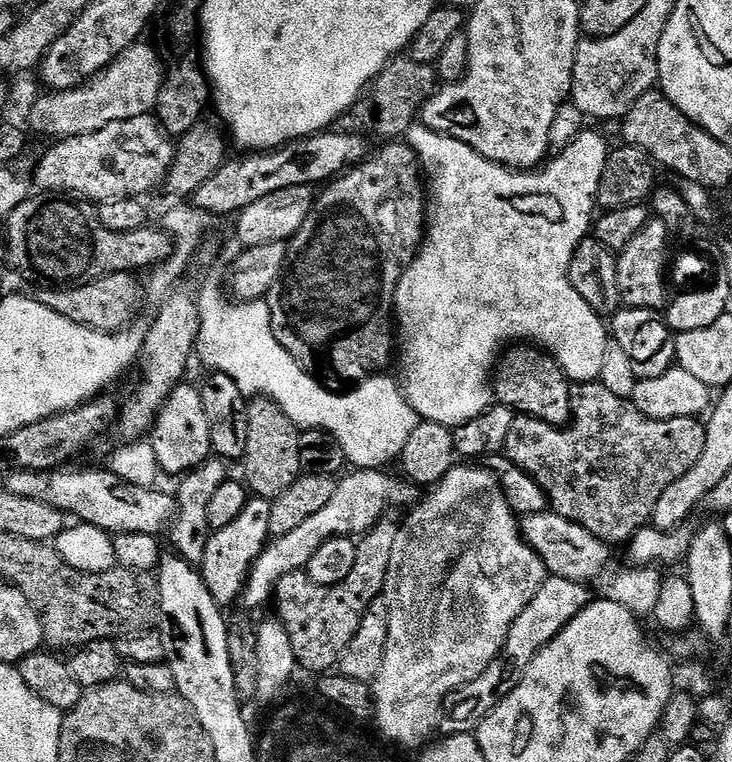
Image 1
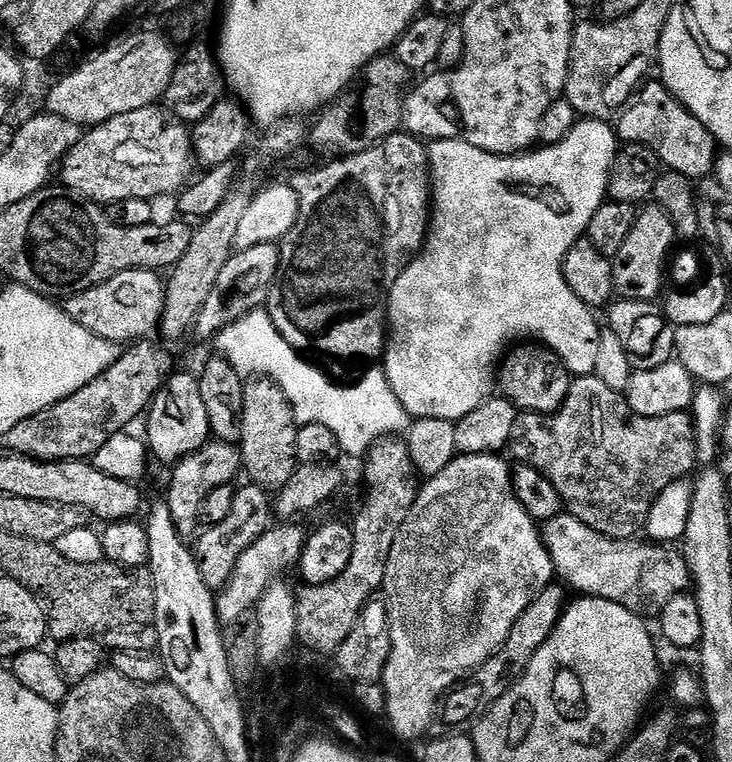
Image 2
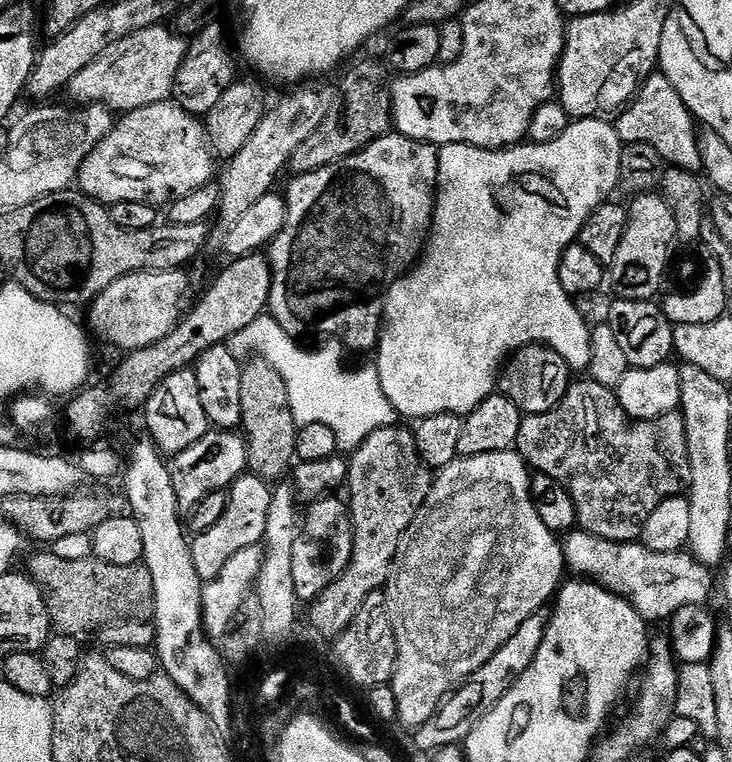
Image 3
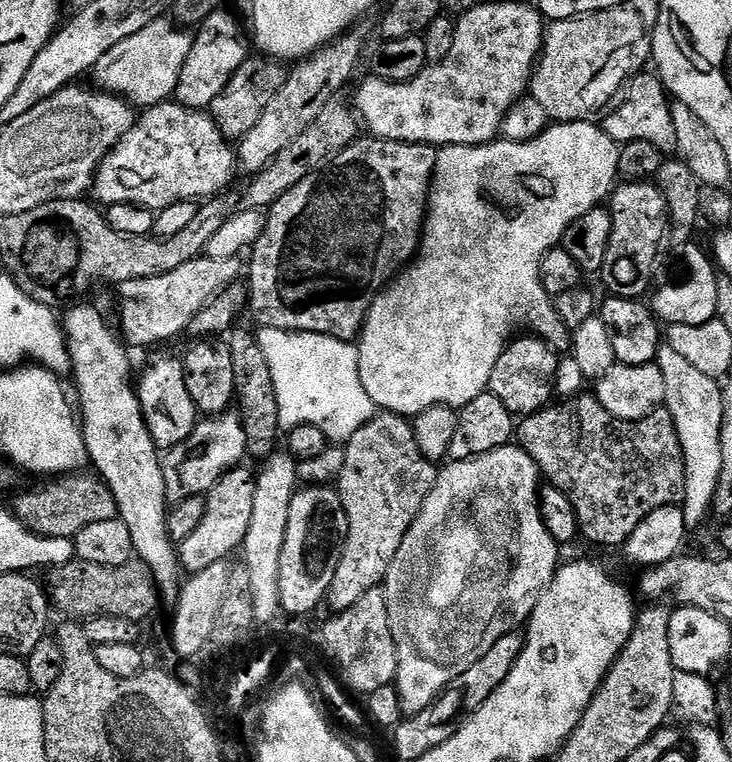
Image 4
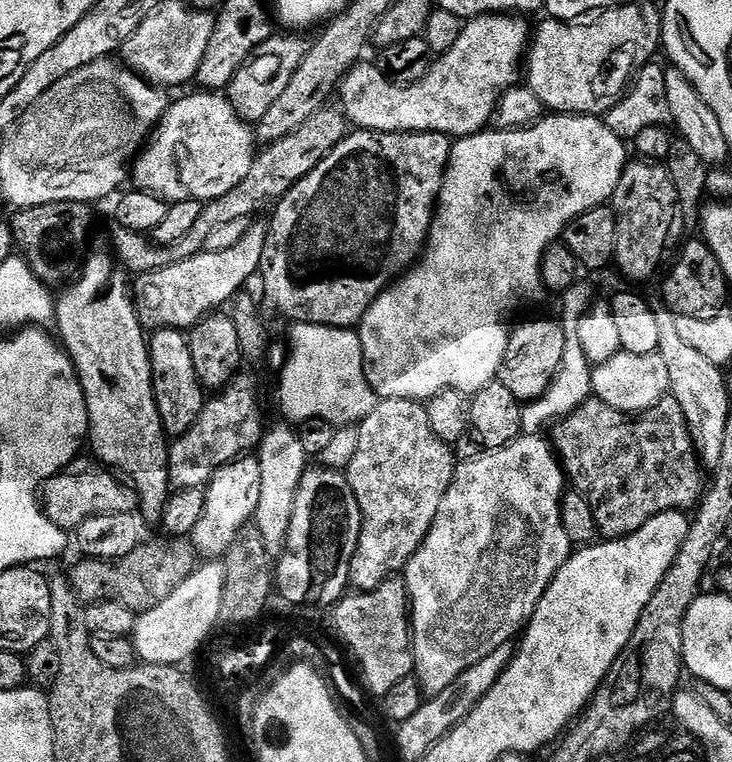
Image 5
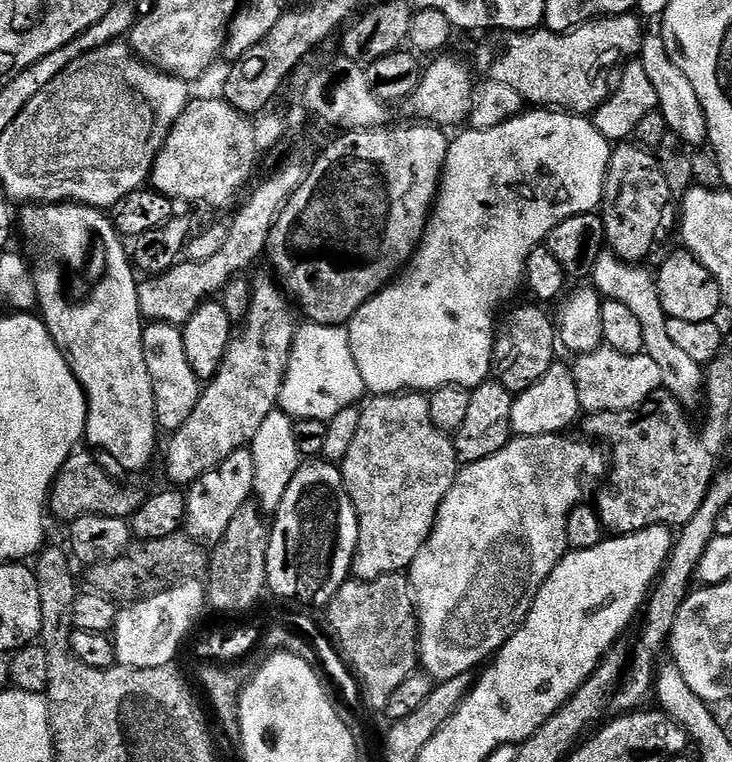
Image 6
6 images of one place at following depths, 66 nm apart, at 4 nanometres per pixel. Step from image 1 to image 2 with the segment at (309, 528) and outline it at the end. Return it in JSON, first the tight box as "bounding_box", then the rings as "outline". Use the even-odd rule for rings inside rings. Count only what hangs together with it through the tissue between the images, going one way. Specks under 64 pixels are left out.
{"bounding_box":[217,524,308,623],"outline":[[[280,524],[268,529],[239,558],[230,582],[217,595],[217,615],[221,623],[237,621],[250,609],[257,607],[269,585],[280,575],[283,575],[280,573],[290,567],[293,569],[299,563],[300,556],[304,552],[308,532],[302,527],[294,525]]]}

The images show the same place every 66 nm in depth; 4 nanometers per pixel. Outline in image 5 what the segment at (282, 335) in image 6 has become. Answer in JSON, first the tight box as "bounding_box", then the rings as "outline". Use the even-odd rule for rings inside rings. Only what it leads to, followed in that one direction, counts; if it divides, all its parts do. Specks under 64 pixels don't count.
{"bounding_box":[168,375,265,489],"outline":[[[233,375],[232,379],[207,401],[194,426],[171,441],[168,449],[168,483],[173,489],[203,489],[212,475],[230,461],[251,453],[265,433],[260,425],[260,388],[252,376]]]}

